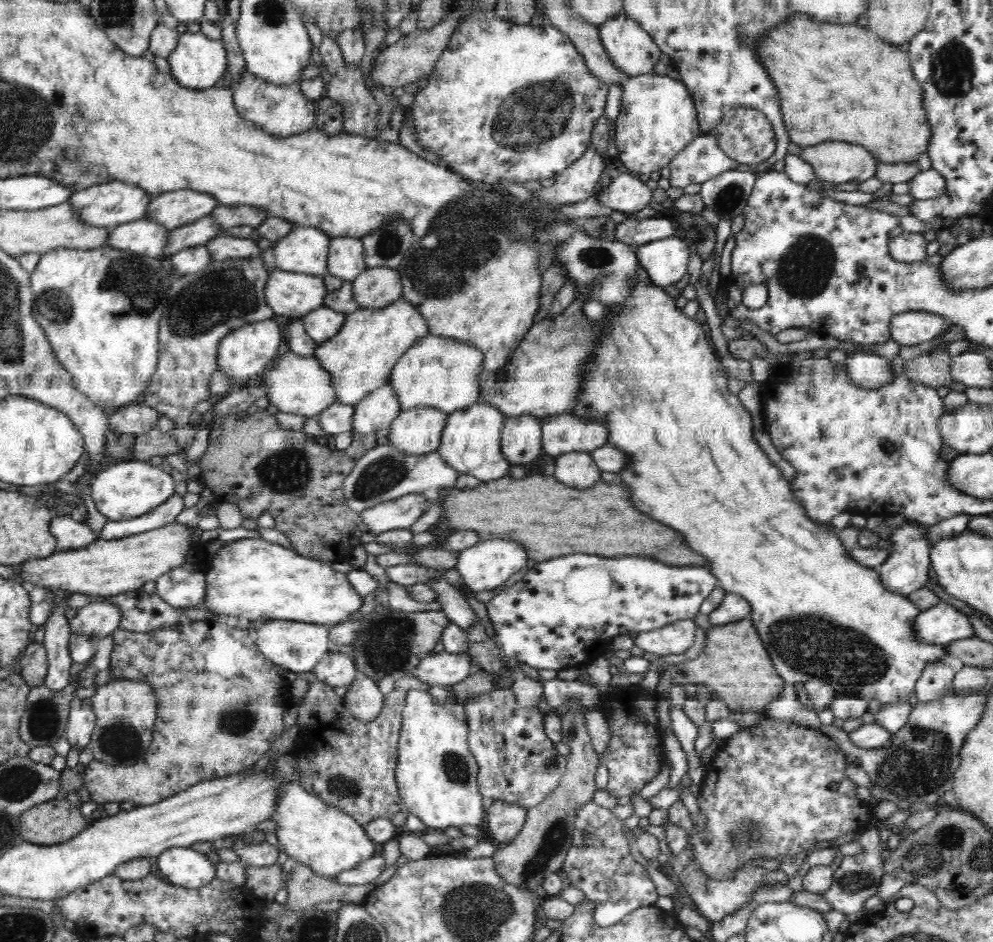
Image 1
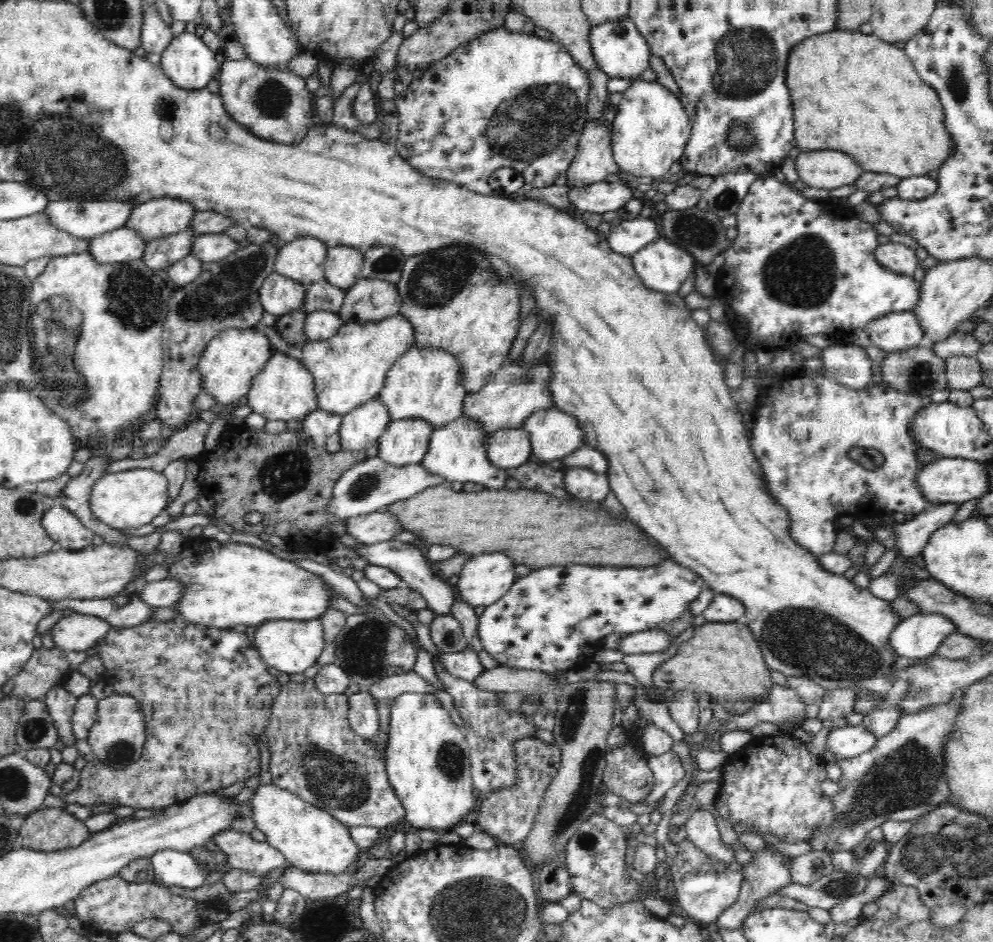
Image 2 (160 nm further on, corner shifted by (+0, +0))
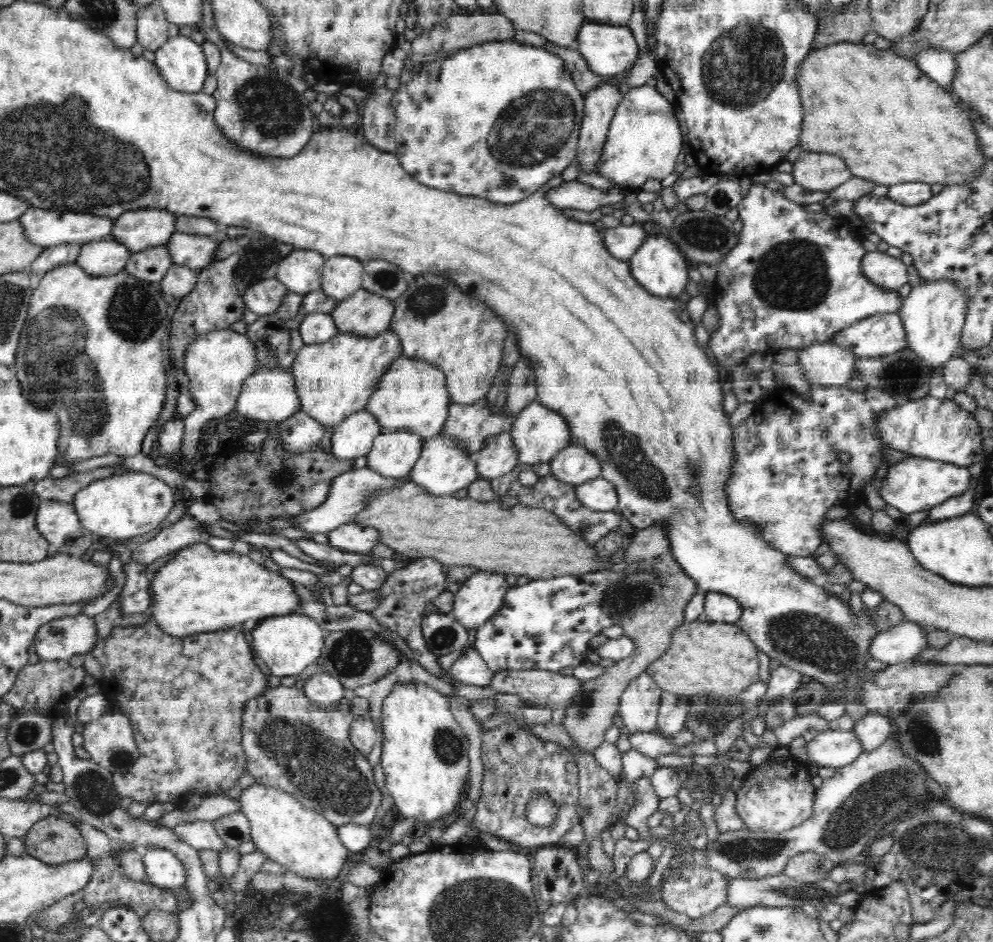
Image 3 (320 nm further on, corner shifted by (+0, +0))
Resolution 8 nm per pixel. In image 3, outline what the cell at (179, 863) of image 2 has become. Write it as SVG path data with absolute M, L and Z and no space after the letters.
M152 849L144 853L147 882L163 889L182 886L187 880L187 869L176 854L165 849Z

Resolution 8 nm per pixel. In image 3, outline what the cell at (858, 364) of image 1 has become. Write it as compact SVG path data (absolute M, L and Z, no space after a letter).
M814 343L799 349L798 366L804 371L804 380L810 385L846 386L858 374L859 357L836 343Z

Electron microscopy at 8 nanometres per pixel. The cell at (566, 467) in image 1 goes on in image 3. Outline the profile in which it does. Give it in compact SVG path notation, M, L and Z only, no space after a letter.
M600 476L584 484L574 486L578 500L591 510L613 512L618 506L618 495L615 486Z

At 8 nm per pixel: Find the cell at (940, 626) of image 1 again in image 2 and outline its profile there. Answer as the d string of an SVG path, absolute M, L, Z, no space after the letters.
M918 613L898 623L890 636L890 645L903 658L925 658L934 655L943 638L952 633L956 633L956 627L950 618Z

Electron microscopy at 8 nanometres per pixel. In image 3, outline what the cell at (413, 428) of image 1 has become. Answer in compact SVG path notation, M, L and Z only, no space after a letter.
M411 429L381 432L366 455L367 467L382 476L407 477L423 451L424 440Z

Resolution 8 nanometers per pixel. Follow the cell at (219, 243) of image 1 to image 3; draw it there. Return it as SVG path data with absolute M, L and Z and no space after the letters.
M175 232L167 244L174 265L202 270L212 262L214 251L218 250L220 243L213 236Z

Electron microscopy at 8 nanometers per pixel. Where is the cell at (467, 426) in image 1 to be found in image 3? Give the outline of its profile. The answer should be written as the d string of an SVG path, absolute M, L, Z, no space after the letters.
M445 434L432 436L424 440L423 451L407 476L408 481L415 482L434 496L452 495L455 491L467 487L478 479L479 473L475 457L459 446L459 441L455 440L454 436L446 436Z

